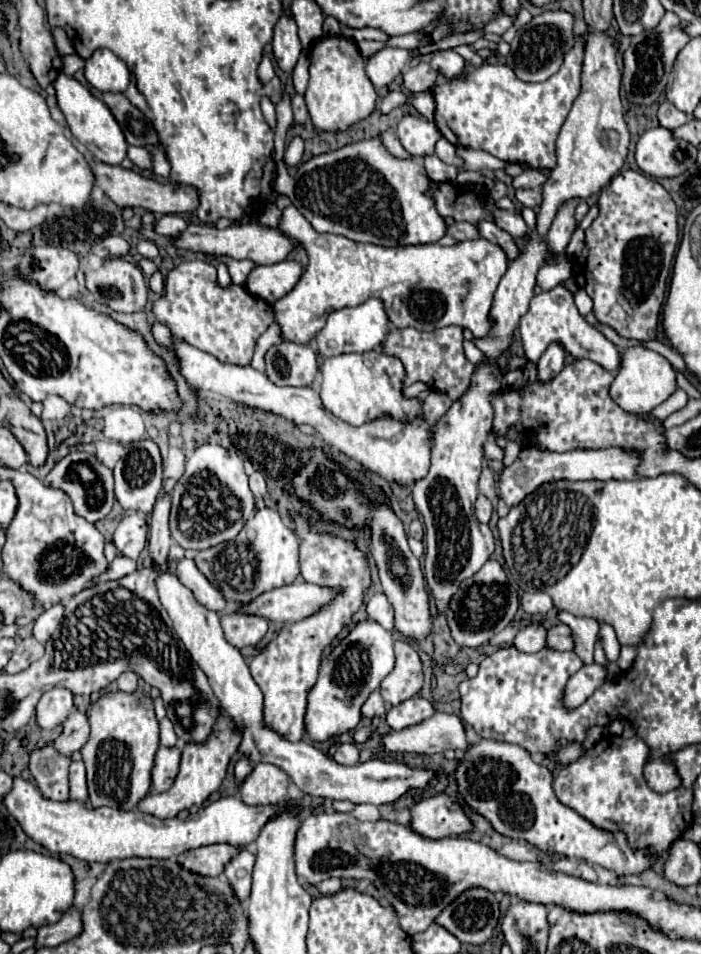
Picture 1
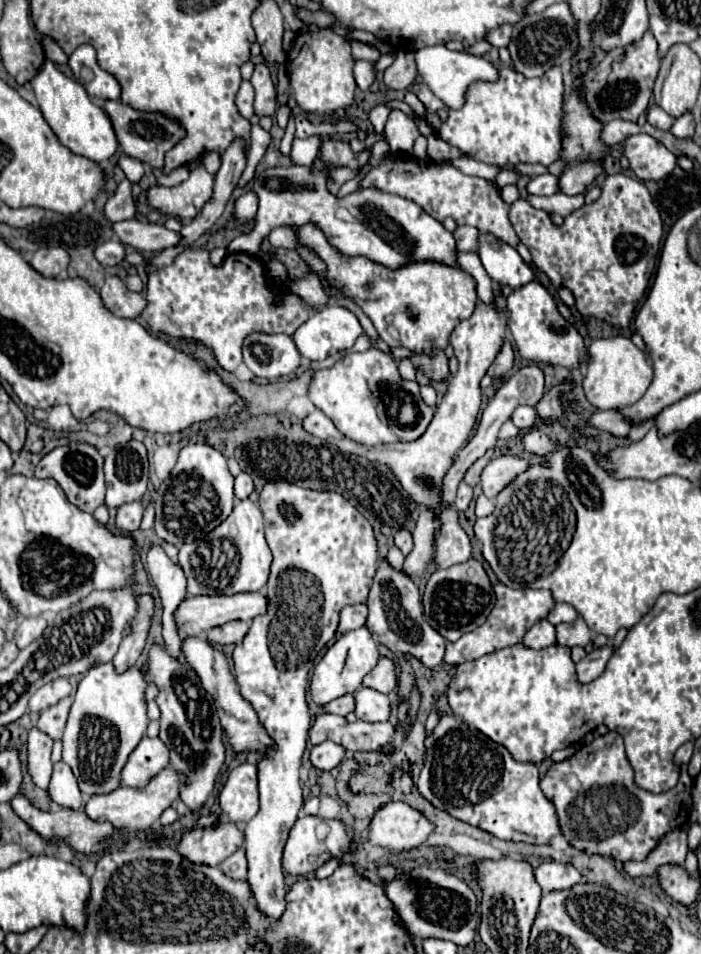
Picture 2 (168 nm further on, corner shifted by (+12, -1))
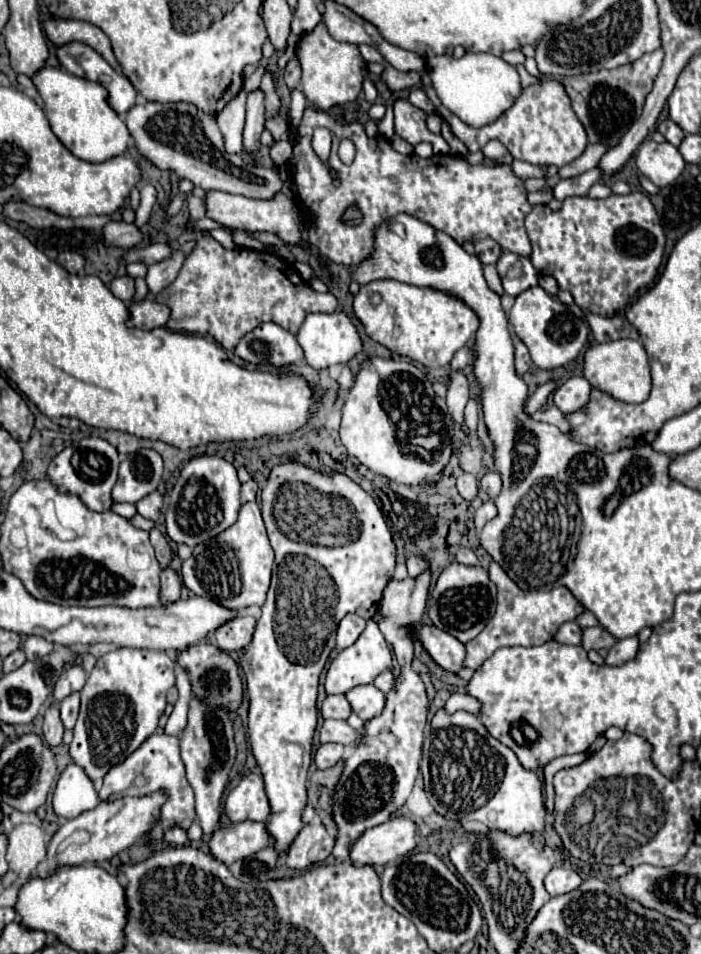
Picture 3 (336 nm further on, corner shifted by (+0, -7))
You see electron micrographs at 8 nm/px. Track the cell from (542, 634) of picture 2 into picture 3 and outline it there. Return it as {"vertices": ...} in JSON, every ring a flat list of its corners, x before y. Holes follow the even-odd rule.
{"vertices":[[566,622,564,626,560,626,558,634,554,636,554,640,562,642,562,644,572,644,572,646,580,646,582,644,582,628,576,622]]}

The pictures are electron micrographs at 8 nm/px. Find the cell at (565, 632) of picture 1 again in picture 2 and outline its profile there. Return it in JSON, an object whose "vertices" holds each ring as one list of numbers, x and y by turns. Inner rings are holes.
{"vertices":[[578,618,572,624,556,626,556,642,558,644,574,648,574,646,586,646,586,644,590,644,590,640,592,640,592,632,582,618]]}

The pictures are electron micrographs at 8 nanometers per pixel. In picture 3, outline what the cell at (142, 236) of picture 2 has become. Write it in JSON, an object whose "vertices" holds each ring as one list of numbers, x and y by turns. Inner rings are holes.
{"vertices":[[108,222,104,224,102,228,102,234,104,234,104,246,118,246,118,248,132,248,136,244,142,242,142,232,134,226,134,224,128,224,128,222]]}

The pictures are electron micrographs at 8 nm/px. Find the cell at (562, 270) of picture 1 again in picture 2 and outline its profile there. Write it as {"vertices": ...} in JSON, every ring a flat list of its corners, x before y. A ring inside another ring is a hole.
{"vertices":[[480,234,478,256,488,276,500,286,520,288,534,280,534,270,522,260,522,256,510,244,496,240,496,236]]}

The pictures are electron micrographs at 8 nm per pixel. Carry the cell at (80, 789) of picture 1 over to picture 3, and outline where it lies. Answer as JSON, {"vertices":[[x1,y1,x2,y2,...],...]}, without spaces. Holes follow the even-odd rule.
{"vertices":[[70,762,60,774,54,790,54,812,60,818,76,818,78,814,98,806,96,790,88,774]]}

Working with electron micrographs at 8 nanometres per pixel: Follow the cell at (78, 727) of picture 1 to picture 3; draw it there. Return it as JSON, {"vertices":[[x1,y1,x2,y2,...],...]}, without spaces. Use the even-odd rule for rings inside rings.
{"vertices":[[80,692,70,694,68,698,64,698,60,702,60,712,62,712,64,728,74,728,76,718,78,718,78,710,80,710]]}

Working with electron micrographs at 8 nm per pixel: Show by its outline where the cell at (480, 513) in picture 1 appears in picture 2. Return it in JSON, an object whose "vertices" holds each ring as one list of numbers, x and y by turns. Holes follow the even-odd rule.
{"vertices":[[462,482,460,488,458,488,458,494,456,494,454,504,456,504,456,508,458,508,460,512,464,512,464,510,470,506,470,502,472,502,472,488,470,488,466,482]]}

